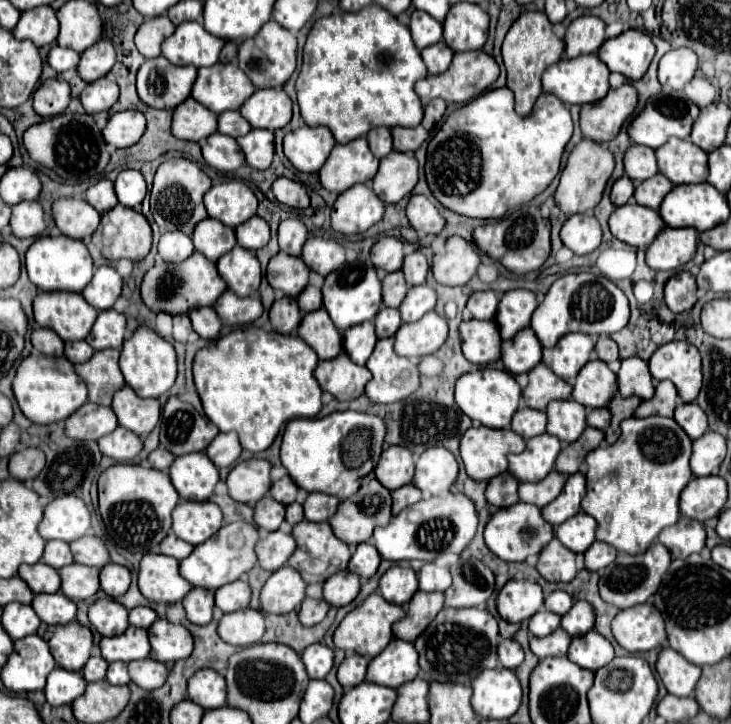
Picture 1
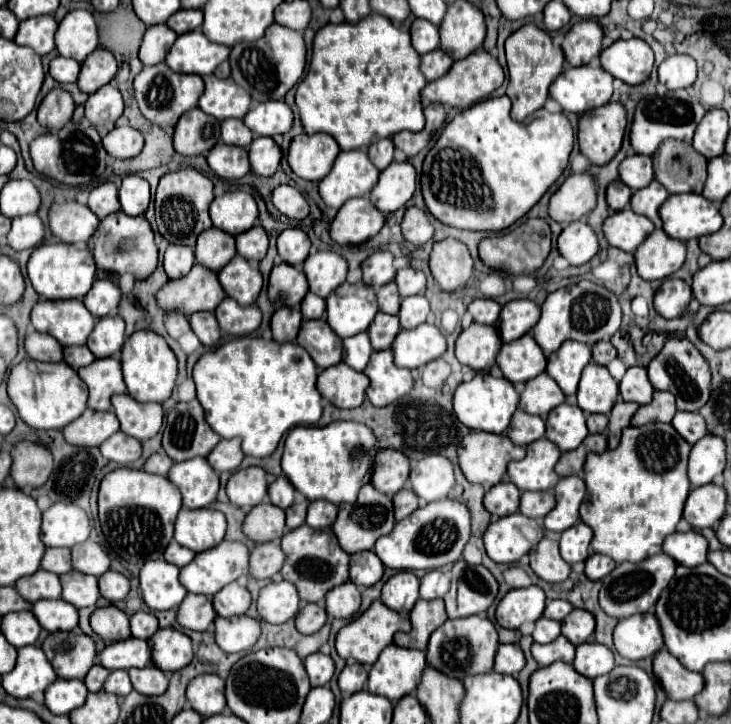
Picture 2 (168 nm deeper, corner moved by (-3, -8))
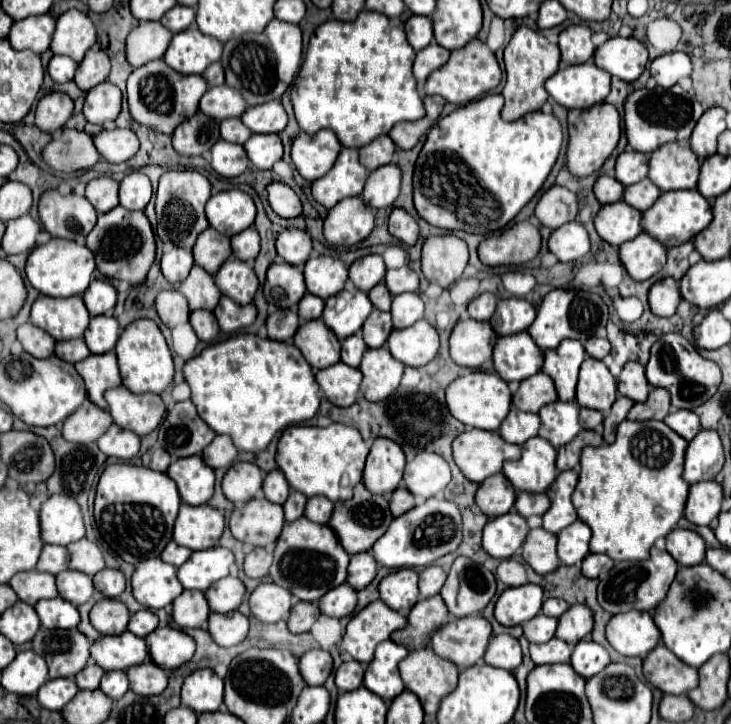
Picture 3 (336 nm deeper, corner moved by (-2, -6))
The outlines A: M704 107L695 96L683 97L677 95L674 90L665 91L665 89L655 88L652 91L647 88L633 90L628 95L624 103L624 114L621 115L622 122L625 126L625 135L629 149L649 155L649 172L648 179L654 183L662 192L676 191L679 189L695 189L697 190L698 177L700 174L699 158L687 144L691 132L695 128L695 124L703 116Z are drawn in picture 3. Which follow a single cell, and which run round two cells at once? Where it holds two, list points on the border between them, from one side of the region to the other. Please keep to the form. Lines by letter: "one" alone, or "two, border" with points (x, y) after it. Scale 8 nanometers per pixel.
A: two, border (686, 143), (681, 141), (667, 142), (655, 148), (649, 155)

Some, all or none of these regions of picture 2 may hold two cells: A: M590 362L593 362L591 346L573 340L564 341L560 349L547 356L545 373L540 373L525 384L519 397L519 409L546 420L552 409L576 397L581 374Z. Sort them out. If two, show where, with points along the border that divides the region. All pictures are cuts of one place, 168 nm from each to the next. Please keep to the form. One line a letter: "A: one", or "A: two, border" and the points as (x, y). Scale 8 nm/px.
A: two, border (545, 373), (557, 385), (569, 397)

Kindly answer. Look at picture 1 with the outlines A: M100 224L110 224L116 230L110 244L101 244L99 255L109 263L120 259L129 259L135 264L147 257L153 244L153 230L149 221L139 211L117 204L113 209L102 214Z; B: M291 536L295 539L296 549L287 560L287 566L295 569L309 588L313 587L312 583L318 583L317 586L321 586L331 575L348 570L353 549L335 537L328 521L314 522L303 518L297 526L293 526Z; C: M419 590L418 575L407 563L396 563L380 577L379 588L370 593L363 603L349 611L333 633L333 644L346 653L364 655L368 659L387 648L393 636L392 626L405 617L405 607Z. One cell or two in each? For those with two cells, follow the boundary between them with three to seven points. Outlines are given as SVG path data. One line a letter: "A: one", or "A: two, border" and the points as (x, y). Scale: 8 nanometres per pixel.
A: one
B: one
C: two, border (376, 591), (390, 602), (404, 607)

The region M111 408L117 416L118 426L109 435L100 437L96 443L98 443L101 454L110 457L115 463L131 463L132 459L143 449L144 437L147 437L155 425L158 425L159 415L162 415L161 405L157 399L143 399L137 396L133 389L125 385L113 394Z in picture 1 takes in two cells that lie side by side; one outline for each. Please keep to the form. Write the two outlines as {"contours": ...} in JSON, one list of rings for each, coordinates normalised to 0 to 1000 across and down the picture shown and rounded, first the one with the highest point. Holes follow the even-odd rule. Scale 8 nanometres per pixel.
{"contours":[[[[174,532],[155,544],[152,564],[160,575],[161,588],[182,595],[194,606],[209,595],[222,573],[215,551],[196,551]]],[[[160,588],[149,601],[133,608],[138,627],[159,638],[179,640],[196,620],[197,608],[182,595]]]]}

